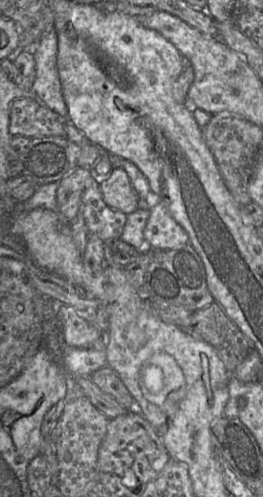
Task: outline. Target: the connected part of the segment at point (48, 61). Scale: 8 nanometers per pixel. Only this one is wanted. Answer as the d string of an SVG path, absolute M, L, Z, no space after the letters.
M54 29L43 36L33 53L36 75L31 91L47 108L68 120L57 69L57 52L58 38Z

